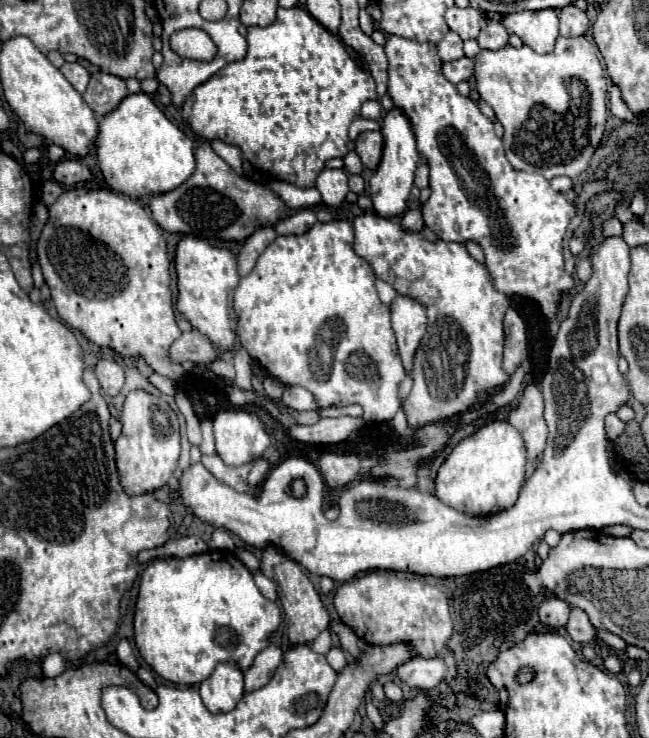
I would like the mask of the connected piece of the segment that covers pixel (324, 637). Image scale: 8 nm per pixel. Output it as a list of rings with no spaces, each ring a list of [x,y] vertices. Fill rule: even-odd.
[[[326,630],[326,632],[322,632],[314,642],[312,642],[312,646],[310,646],[314,652],[318,652],[318,654],[328,654],[328,650],[332,648],[332,642],[330,642],[330,632]]]

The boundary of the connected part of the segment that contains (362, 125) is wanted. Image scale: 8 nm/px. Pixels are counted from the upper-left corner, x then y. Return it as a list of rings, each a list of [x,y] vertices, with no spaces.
[[[358,116],[349,128],[349,139],[355,141],[356,138],[365,131],[375,131],[380,130],[381,126],[376,122],[376,120],[368,120],[368,118],[362,118]]]

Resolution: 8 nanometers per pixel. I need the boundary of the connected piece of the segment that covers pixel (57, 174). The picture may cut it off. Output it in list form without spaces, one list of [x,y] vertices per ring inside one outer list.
[[[62,160],[62,162],[58,162],[58,166],[54,170],[54,180],[64,186],[84,184],[90,178],[92,178],[90,168],[86,164],[82,164],[80,160]]]

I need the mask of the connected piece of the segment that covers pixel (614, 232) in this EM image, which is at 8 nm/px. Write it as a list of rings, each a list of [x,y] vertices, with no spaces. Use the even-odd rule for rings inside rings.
[[[610,218],[603,222],[602,224],[602,235],[607,238],[611,236],[622,236],[623,233],[623,225],[616,218]]]

